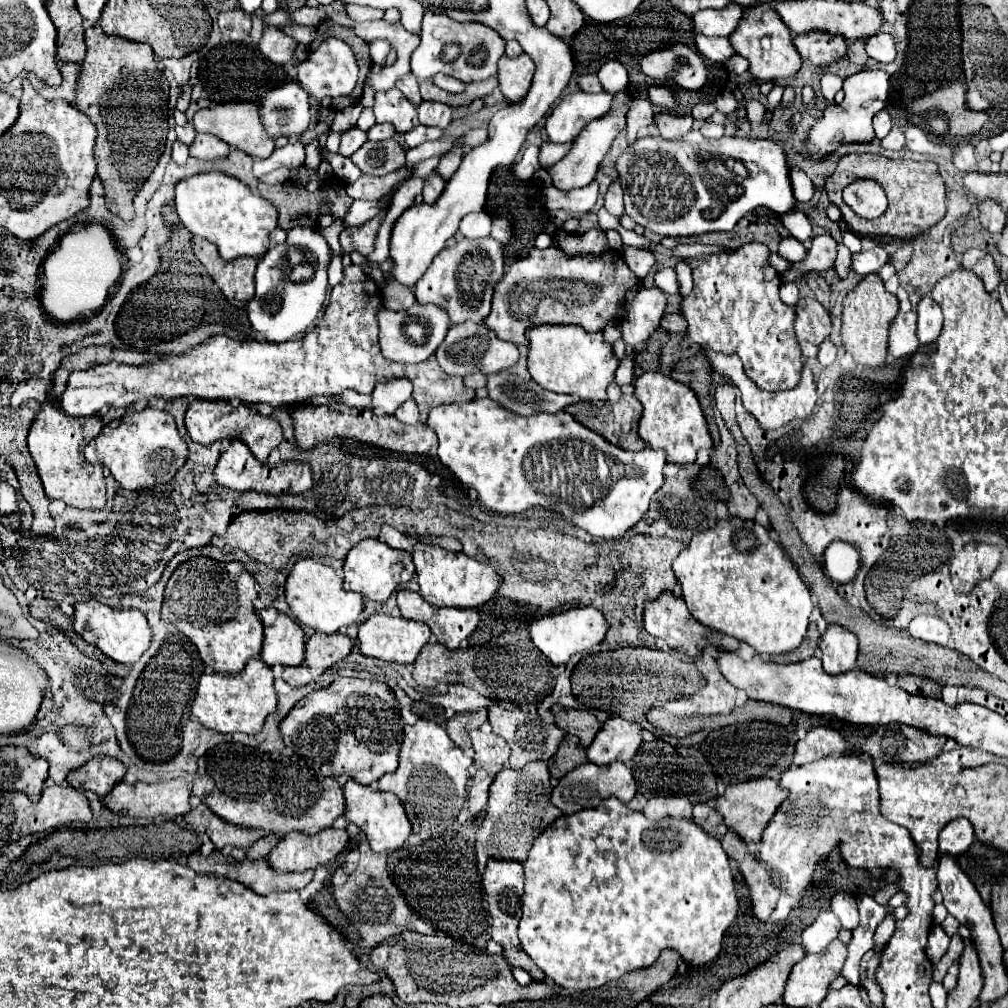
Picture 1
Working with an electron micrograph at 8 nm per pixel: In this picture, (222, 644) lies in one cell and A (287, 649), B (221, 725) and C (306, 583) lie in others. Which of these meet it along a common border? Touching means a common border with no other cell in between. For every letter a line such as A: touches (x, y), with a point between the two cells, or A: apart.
A: touches (262, 632)
B: touches (236, 672)
C: apart

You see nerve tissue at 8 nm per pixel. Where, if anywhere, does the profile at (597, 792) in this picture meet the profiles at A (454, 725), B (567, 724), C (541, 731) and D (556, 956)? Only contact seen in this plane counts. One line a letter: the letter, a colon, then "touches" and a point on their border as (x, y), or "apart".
A: apart
B: apart
C: apart
D: touches (598, 805)

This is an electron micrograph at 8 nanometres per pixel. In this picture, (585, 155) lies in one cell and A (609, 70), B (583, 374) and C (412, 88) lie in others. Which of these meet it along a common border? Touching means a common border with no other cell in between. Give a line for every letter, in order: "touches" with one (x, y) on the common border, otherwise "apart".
A: touches (620, 89)
B: apart
C: apart

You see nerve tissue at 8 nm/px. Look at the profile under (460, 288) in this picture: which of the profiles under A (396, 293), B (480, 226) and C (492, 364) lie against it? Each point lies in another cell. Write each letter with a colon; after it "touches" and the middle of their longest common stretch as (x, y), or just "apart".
A: touches (414, 294)
B: touches (477, 238)
C: touches (468, 321)

